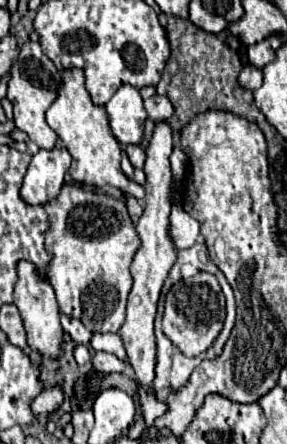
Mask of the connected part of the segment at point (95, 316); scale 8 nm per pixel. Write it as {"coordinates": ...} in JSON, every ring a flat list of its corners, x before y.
{"coordinates":[[64,185,58,197,48,201,44,209,52,225,46,235,46,249,52,253,48,281,56,291,60,311,80,319,92,333,116,333,124,325,126,317,126,297,132,287,130,263,134,253,140,249,140,237,136,235,136,227,130,219,126,203,98,189]]}

